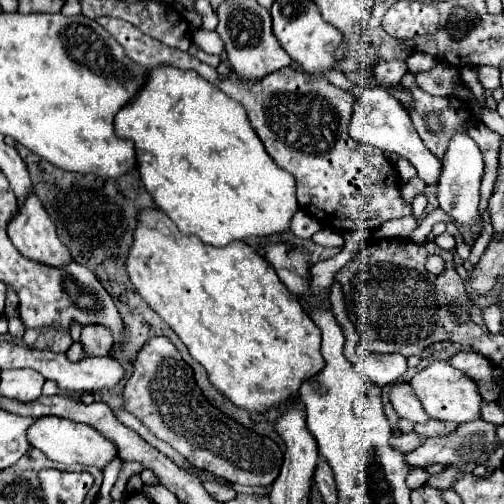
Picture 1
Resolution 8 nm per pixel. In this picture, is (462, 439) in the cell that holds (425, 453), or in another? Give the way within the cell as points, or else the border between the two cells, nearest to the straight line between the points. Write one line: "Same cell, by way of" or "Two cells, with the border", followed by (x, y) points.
Same cell, by way of (448, 441)

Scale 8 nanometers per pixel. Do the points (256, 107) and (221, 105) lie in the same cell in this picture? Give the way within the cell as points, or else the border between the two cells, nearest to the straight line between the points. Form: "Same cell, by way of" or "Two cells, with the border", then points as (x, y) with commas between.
Two cells, with the border (199, 73), (201, 78), (217, 85), (217, 88), (229, 96), (229, 98), (243, 104), (253, 130), (256, 131), (257, 136), (259, 136), (265, 146)

